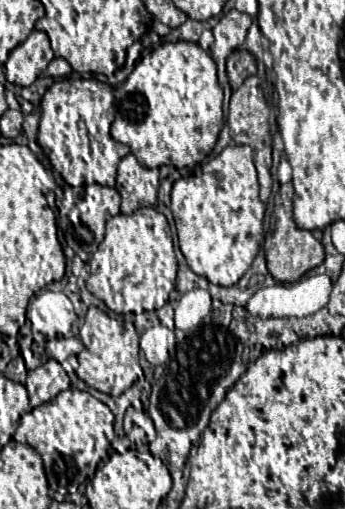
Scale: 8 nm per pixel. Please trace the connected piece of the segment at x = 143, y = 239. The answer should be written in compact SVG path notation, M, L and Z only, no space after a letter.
M154 207L138 209L132 215L120 213L118 217L110 217L106 223L106 237L88 263L88 291L102 299L114 313L138 315L144 311L156 311L164 307L176 285L178 261L172 247L170 225Z

